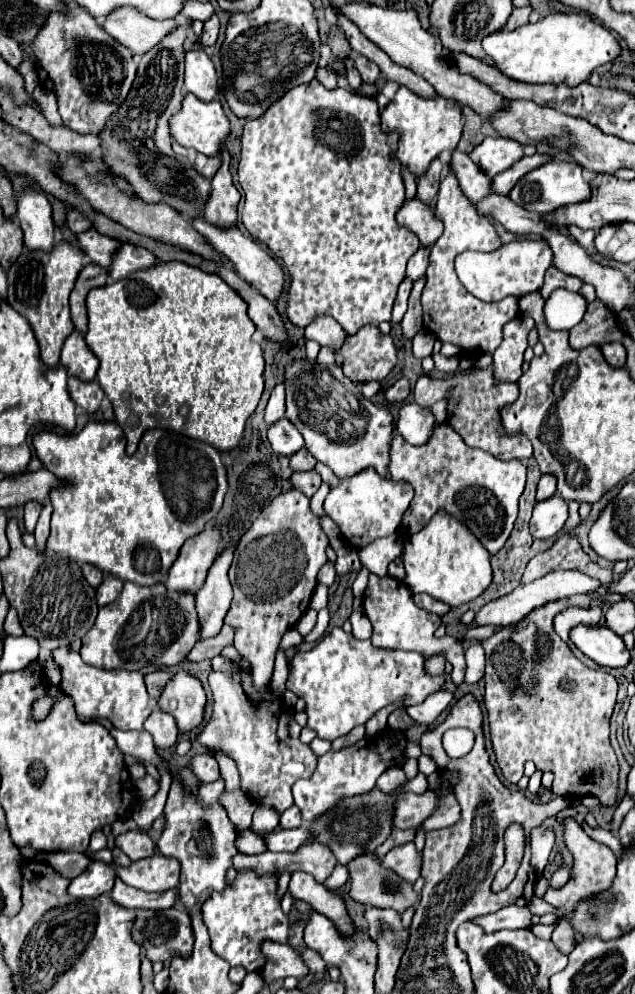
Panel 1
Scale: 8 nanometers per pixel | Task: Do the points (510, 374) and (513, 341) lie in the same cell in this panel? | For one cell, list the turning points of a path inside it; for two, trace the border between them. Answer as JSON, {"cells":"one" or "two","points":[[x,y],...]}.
{"cells":"one","points":[[507,356]]}

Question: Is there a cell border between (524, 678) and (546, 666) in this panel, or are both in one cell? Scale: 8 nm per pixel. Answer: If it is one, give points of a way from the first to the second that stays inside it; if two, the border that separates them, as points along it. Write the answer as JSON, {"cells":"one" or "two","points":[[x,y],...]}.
{"cells":"one","points":[[535,671]]}

